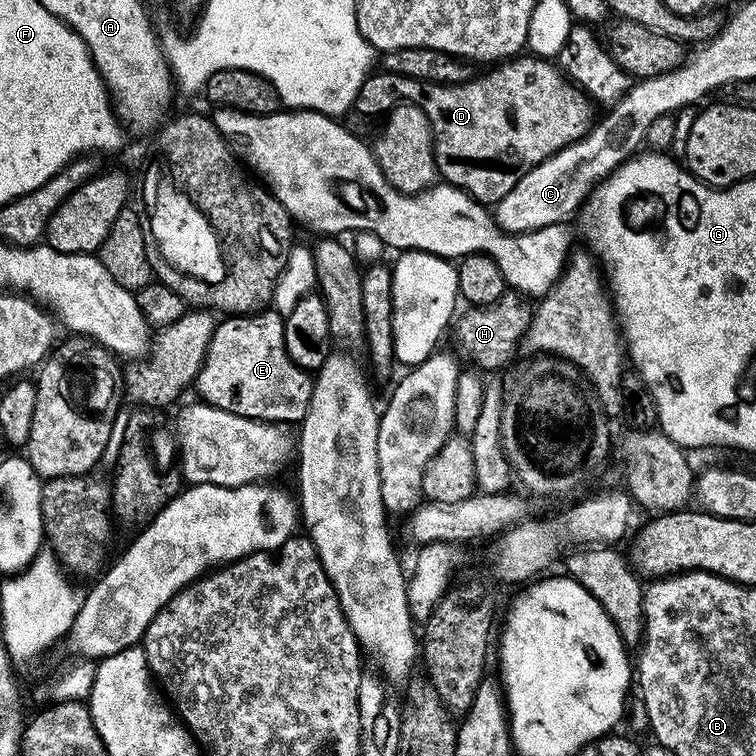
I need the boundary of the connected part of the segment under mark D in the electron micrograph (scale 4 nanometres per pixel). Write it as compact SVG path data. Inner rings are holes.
M524 54L493 68L496 68L493 72L477 75L464 84L421 83L397 73L376 70L365 76L354 108L364 116L383 117L401 102L418 105L432 127L432 153L436 155L437 173L477 202L495 206L499 200L506 198L506 194L510 194L510 190L514 190L526 173L534 170L534 166L592 131L594 104L555 63L539 56Z

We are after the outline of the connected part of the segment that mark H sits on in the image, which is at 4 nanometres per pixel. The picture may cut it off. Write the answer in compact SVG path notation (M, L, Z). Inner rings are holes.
M514 290L505 291L502 298L486 308L469 307L461 317L455 319L456 338L461 350L473 361L477 369L498 370L508 363L516 346L523 341L532 324L533 307L531 303Z

